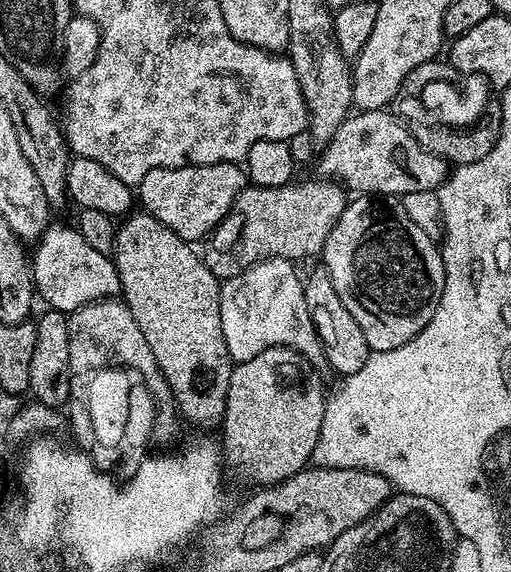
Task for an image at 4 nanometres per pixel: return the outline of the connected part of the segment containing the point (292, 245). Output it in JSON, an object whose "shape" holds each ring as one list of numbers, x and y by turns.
{"shape":[[316,178,281,187,247,185,235,200,235,213,240,216,240,230,233,244,216,246,205,241,201,259,217,280,223,282,237,277,259,262,280,257,300,262,302,258,321,255,326,238,344,213,348,194,343,185,327,178]]}

